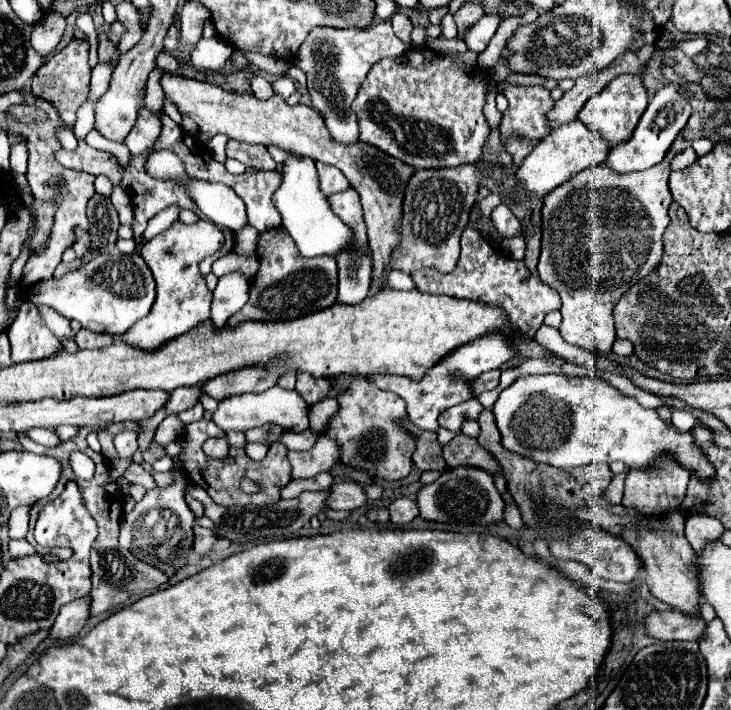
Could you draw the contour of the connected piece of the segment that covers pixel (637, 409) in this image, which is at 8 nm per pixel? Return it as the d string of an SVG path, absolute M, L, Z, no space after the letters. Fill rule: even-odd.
M567 374L521 376L509 388L501 390L493 404L493 414L501 432L501 444L507 450L563 470L591 462L611 464L615 460L621 460L627 468L643 470L663 452L671 452L683 468L699 472L705 480L713 474L711 464L707 464L693 444L691 432L679 432L667 426L655 410L645 410L635 398L621 394L599 378ZM523 410L527 410L525 416L529 420L517 420L523 416Z

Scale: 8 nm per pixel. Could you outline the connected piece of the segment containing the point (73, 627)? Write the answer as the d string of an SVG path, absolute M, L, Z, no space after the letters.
M85 596L83 600L69 602L67 606L61 608L59 616L55 618L55 624L49 628L49 638L63 642L75 638L81 632L87 618L89 618L89 596Z

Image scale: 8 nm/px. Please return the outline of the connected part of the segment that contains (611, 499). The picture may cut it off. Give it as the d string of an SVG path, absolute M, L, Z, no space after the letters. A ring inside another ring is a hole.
M615 474L611 484L607 486L607 492L603 492L603 500L609 502L611 506L619 506L621 504L621 496L623 496L623 480L625 480L625 474Z

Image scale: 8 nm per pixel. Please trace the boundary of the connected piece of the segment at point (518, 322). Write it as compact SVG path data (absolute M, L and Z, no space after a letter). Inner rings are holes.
M465 228L461 234L461 256L453 272L443 274L433 268L425 268L425 270L413 272L411 278L417 290L425 294L445 294L451 298L479 300L483 304L499 306L505 312L509 326L523 340L531 340L539 330L539 326L543 324L543 318L549 312L555 312L561 308L559 294L551 286L543 284L537 276L533 276L527 270L523 260L513 260L509 254L499 250L481 232L473 228Z

